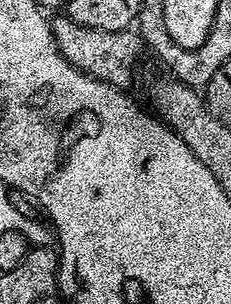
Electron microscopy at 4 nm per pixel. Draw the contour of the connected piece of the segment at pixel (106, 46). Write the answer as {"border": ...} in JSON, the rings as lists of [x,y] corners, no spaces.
{"border":[[[68,17],[53,19],[51,23],[57,47],[75,65],[87,75],[93,75],[99,81],[110,83],[112,87],[128,88],[133,79],[133,66],[143,52],[143,40],[136,30],[104,31],[79,25]]]}

